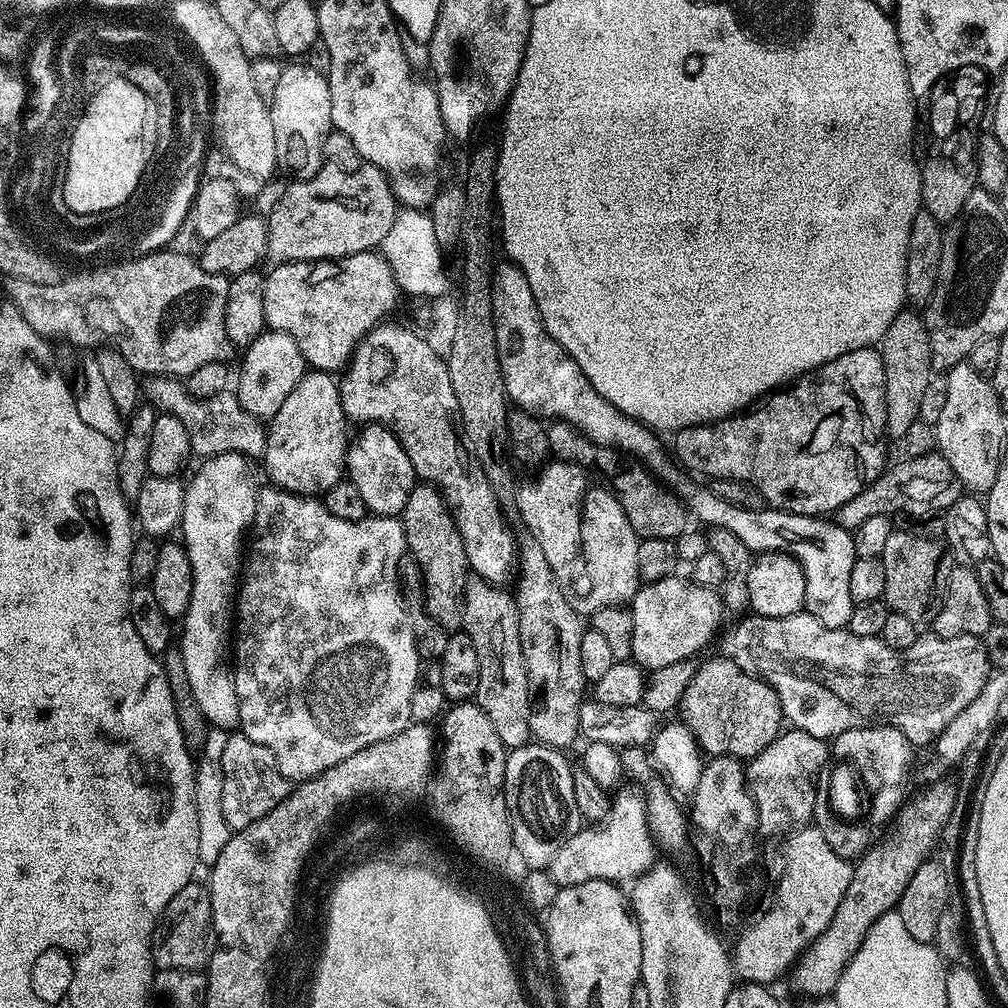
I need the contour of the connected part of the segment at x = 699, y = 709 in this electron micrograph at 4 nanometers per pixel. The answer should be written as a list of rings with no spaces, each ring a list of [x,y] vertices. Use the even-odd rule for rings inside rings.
[[[723,654],[697,667],[679,711],[684,712],[683,723],[694,734],[701,753],[709,757],[732,756],[741,762],[766,750],[766,746],[780,735],[786,720],[776,691]]]

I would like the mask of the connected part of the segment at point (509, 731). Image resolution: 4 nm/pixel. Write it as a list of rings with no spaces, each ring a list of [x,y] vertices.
[[[479,578],[469,579],[464,591],[464,623],[463,632],[474,642],[474,650],[478,650],[478,690],[474,703],[483,710],[486,718],[490,718],[498,738],[502,738],[505,749],[520,748],[533,739],[530,714],[532,713],[532,692],[528,688],[528,671],[526,658],[522,654],[522,642],[518,630],[518,610],[511,591],[500,586],[487,584]]]

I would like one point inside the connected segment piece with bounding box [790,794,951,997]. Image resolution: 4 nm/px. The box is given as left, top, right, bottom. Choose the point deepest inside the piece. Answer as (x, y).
(876, 886)

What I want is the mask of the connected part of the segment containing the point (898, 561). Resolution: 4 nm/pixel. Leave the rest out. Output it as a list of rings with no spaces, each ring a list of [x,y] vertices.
[[[912,530],[892,531],[890,539],[886,541],[886,550],[880,555],[882,566],[886,566],[886,590],[882,599],[888,605],[889,612],[903,614],[904,617],[917,622],[923,621],[934,588],[940,548],[942,552],[939,539],[919,536]]]

